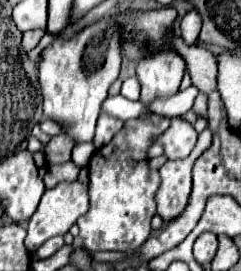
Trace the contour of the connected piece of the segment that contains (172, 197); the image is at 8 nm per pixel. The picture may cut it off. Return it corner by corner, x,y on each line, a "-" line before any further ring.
207,127
198,135
198,141
188,159
166,161
158,169
162,181
156,191
156,203
158,215
162,219
174,219
186,209
192,191
192,165
211,143
212,132

